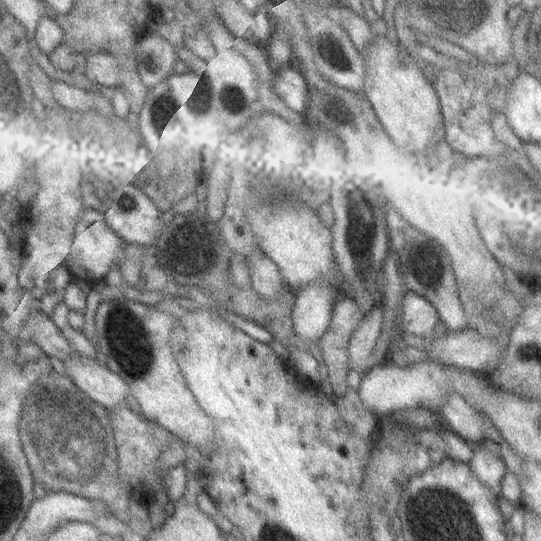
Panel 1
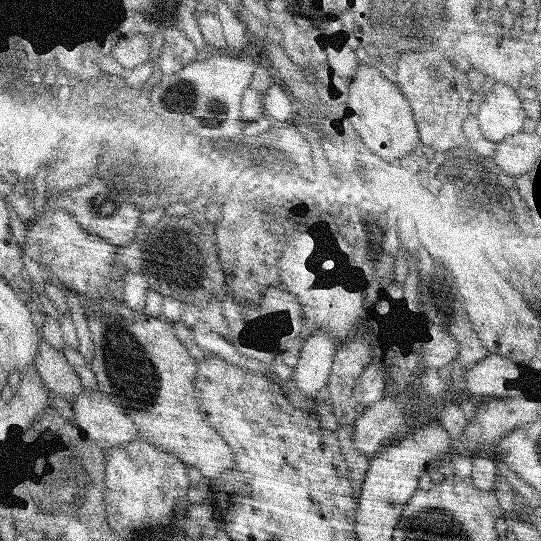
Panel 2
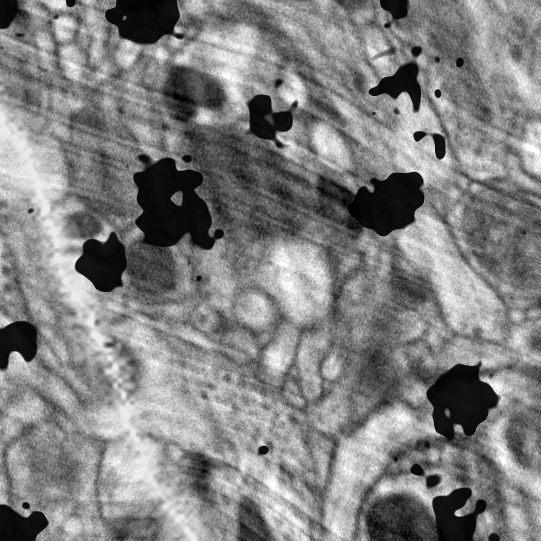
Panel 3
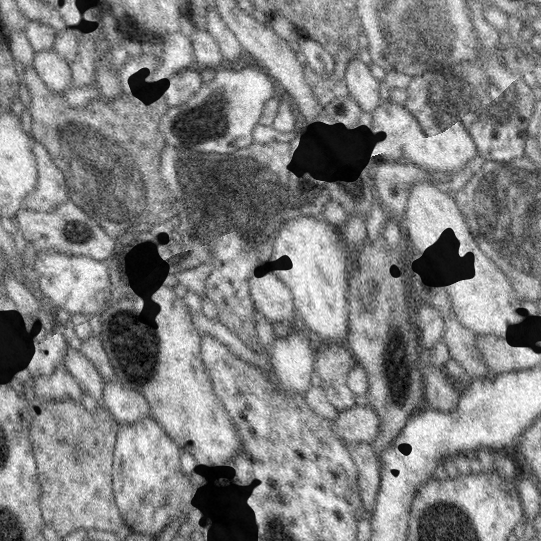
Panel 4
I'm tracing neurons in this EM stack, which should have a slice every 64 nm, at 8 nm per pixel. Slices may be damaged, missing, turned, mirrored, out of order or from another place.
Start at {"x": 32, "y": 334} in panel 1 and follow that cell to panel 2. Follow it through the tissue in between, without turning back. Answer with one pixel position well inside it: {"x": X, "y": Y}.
{"x": 53, "y": 367}

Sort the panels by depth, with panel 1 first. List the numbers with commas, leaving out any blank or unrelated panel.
1, 2, 3, 4

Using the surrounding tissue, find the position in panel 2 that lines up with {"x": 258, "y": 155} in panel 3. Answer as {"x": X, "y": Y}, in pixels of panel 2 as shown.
{"x": 276, "y": 159}

